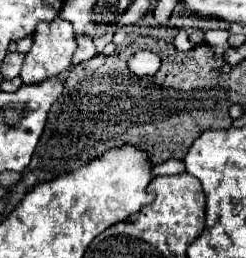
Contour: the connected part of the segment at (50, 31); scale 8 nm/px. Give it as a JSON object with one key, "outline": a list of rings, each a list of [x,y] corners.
{"outline":[[[57,17],[53,21],[41,21],[21,69],[23,83],[41,83],[65,73],[75,49],[75,35],[65,19]]]}

